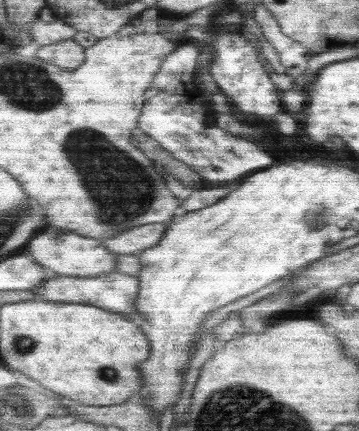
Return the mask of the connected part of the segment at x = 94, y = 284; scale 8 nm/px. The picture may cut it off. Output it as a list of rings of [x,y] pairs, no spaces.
[[[111,272],[107,276],[93,276],[93,278],[67,277],[59,275],[57,278],[49,278],[45,284],[33,291],[39,294],[35,298],[43,301],[65,302],[65,303],[89,303],[113,313],[122,313],[128,317],[136,317],[138,310],[135,308],[139,279],[135,276],[125,275],[119,272]]]

